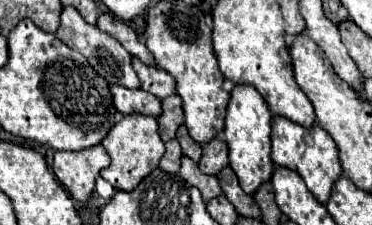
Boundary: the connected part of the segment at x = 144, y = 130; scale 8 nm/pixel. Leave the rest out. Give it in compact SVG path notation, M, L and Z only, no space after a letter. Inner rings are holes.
M142 113L122 115L122 119L108 131L102 145L110 155L110 165L102 169L100 175L116 189L134 189L144 179L144 175L158 167L158 161L164 155L164 141L158 135L156 117Z

